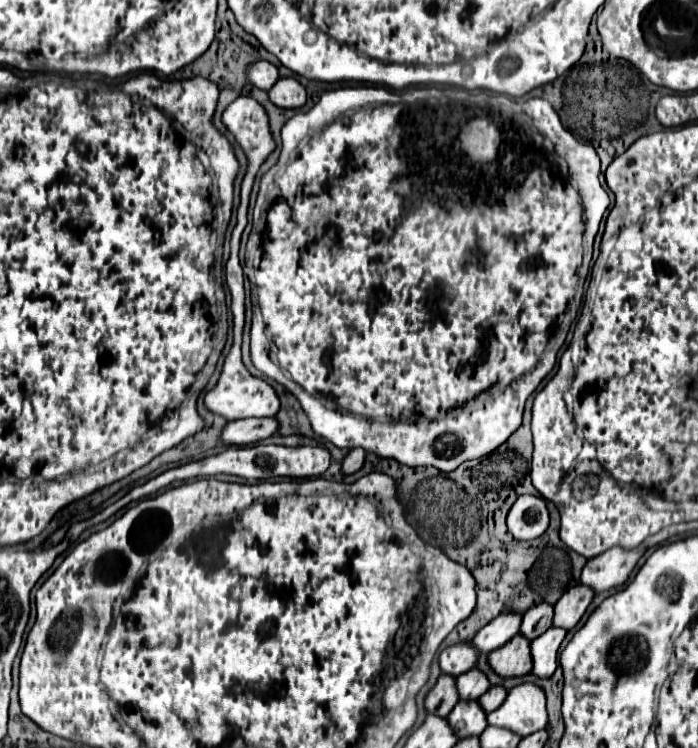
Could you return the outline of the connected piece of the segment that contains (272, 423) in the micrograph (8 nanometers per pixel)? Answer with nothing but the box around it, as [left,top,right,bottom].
[221,418,277,446]

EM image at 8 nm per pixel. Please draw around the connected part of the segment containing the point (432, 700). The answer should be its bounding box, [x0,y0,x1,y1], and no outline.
[425,674,459,718]

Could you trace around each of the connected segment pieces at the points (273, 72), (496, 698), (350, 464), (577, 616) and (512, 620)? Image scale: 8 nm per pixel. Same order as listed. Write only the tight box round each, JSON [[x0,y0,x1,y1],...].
[[247,60,279,90],[477,686,507,714],[341,448,365,474],[553,584,593,630],[471,614,521,654]]

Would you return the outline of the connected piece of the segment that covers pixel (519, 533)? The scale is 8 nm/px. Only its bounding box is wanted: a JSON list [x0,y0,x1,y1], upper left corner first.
[507,494,549,540]

